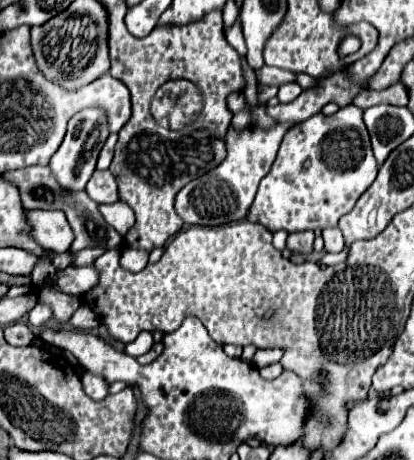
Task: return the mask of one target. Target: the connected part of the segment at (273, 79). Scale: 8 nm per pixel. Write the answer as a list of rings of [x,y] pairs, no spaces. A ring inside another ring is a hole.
[[[261,67],[257,73],[257,81],[259,83],[267,83],[267,85],[283,85],[287,81],[295,81],[295,75],[291,71],[279,69],[279,67]]]

